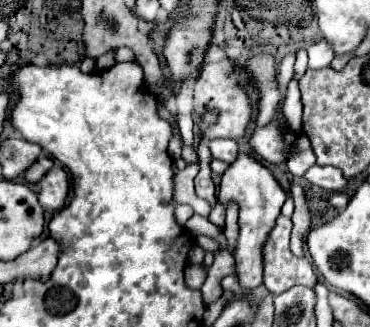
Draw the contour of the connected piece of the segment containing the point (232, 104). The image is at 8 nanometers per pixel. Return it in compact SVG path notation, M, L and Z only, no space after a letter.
M229 58L217 62L217 64L205 64L203 72L195 84L195 116L201 120L205 112L217 112L217 120L207 126L203 130L205 140L213 140L213 138L231 138L231 140L239 140L245 136L245 126L249 124L249 116L251 116L251 106L249 100L245 96L245 90L241 90L237 86L237 74L235 74L235 66Z

